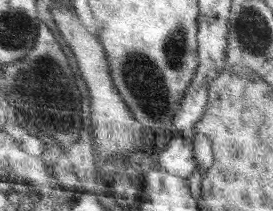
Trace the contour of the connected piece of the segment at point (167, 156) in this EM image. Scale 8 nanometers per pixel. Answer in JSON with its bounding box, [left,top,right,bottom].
[157,134,196,178]

